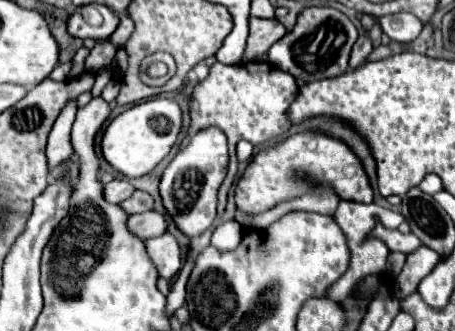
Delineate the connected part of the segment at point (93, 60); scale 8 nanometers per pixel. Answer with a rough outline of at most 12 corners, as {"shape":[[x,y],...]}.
{"shape":[[107,40],[97,42],[85,58],[89,72],[109,66],[117,48]]}

